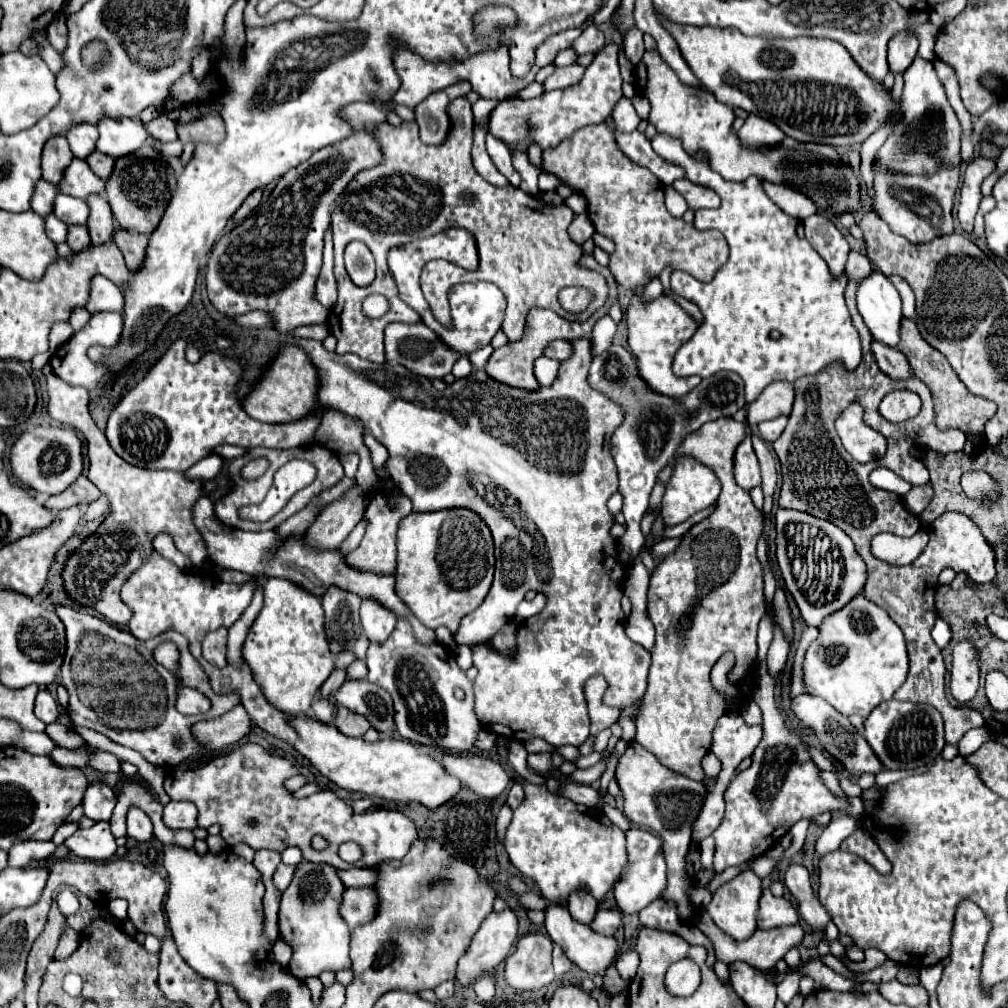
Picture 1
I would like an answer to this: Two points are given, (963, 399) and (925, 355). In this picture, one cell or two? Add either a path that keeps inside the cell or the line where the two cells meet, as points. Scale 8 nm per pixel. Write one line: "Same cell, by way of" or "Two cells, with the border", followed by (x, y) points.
Same cell, by way of (947, 387)

